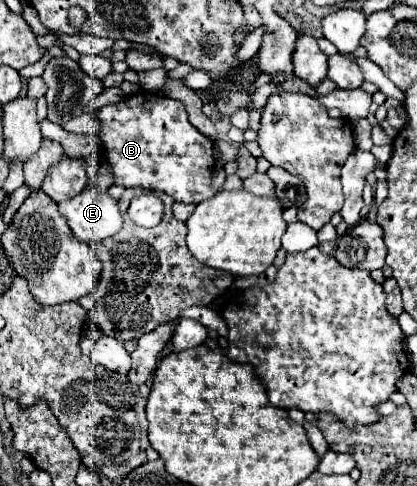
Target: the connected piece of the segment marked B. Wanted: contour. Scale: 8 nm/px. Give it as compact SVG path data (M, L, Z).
M141 93L117 105L103 107L99 119L101 141L115 183L167 193L175 201L195 205L215 195L211 189L211 171L215 163L213 141L189 123L181 101L165 95Z

